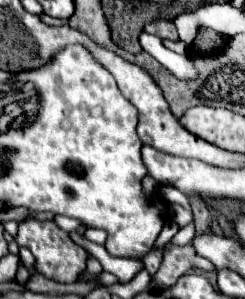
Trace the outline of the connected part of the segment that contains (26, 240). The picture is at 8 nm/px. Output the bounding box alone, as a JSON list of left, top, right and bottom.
[16,220,90,282]

